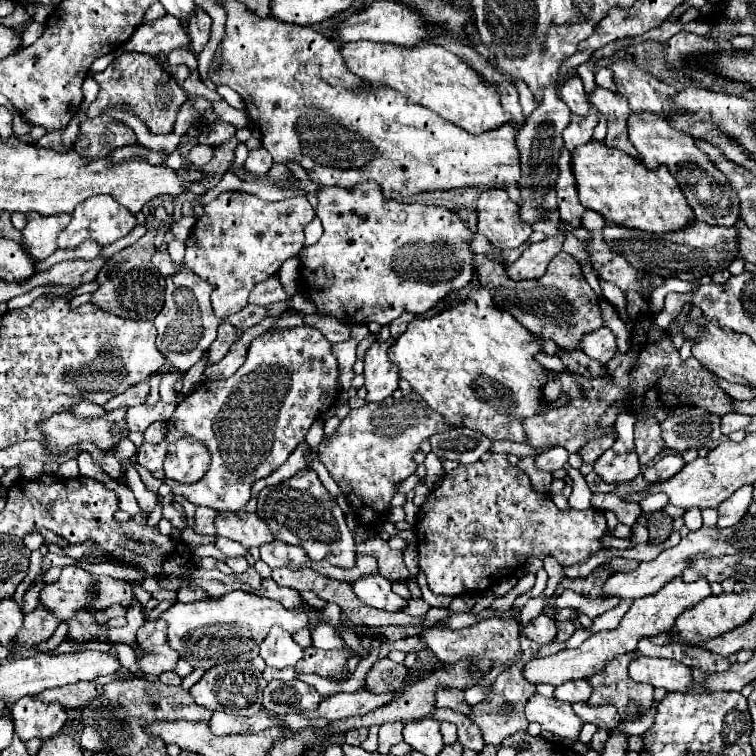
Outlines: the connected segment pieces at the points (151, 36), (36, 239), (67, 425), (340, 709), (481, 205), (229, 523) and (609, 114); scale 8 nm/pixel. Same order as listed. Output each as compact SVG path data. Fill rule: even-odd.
M165 15L153 23L139 25L131 39L123 45L128 52L155 54L161 53L159 63L165 70L174 76L174 79L181 86L185 77L189 75L189 69L185 65L173 66L168 63L169 51L175 47L187 47L187 31L181 27L179 19Z
M27 213L27 227L23 237L27 243L27 253L43 261L57 251L57 235L67 227L69 215L59 213L59 217L39 217L39 213Z
M119 407L107 411L103 417L89 417L89 419L77 417L73 413L59 413L55 417L49 417L41 425L45 435L45 447L53 455L59 455L73 443L89 441L97 445L101 451L109 451L119 439L127 437L127 429L123 429L125 415L127 415L127 407ZM113 425L119 425L121 435L111 433Z
M361 689L355 693L337 693L337 695L331 695L329 699L321 701L317 711L303 711L303 715L309 719L325 717L331 723L331 721L353 717L353 715L365 715L381 705L387 705L393 699L393 695L395 695L395 691L373 693L369 689Z
M503 189L483 191L477 201L479 233L497 249L515 249L529 239L531 225L519 217L519 205Z
M221 513L215 519L215 527L217 535L233 539L247 549L275 541L269 525L255 513Z
M597 87L597 91L591 95L591 103L599 109L599 113L603 113L607 117L605 145L621 149L621 151L633 155L635 159L641 159L639 153L635 151L635 147L627 139L627 119L631 115L627 99L623 99L623 95L617 95L609 89Z

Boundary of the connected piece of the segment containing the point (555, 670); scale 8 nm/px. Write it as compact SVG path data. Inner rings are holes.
M681 579L669 581L663 589L659 589L651 597L641 597L639 601L635 601L615 629L593 633L577 649L565 649L565 651L559 651L557 655L551 655L551 657L535 657L535 659L527 661L523 667L523 677L531 685L549 683L553 687L559 687L561 683L573 681L573 679L589 679L591 675L599 673L617 655L637 651L637 643L643 637L655 637L659 633L667 633L667 629L671 629L671 625L675 623L679 613L695 607L701 599L705 599L709 595L711 595L711 589L709 589L707 579L699 579L695 583L685 583Z

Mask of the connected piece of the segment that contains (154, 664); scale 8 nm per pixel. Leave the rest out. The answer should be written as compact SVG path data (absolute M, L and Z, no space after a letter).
M145 621L137 631L137 645L145 651L145 659L139 659L145 673L161 675L165 671L175 671L179 653L167 643L167 621Z

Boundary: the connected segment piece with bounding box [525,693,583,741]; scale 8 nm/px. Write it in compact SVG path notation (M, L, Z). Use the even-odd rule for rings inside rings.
M537 693L529 699L525 709L529 709L525 711L527 719L537 721L543 731L551 731L563 739L579 741L583 721L575 715L569 703L559 699L547 699Z

